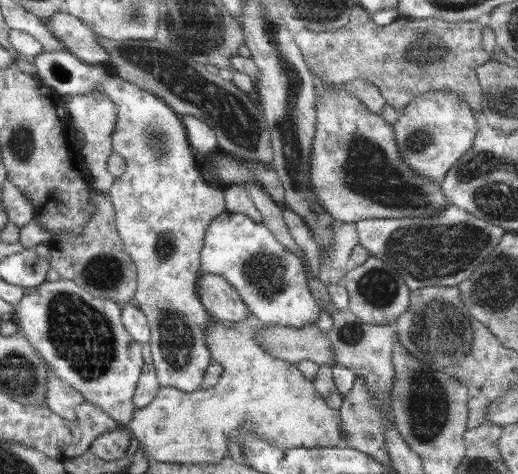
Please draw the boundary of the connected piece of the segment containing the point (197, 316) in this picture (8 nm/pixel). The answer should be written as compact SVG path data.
M65 50L63 52L43 52L39 56L35 56L33 59L35 68L37 68L39 78L47 86L53 88L61 95L67 94L77 95L77 94L91 94L91 92L105 92L109 96L109 100L113 102L115 108L117 108L117 120L114 123L112 134L110 135L110 142L112 146L112 154L117 154L122 157L125 162L126 168L125 173L123 173L119 178L114 179L113 187L108 191L108 196L110 197L111 203L114 206L116 214L116 229L123 240L123 248L125 248L126 254L131 258L131 261L136 267L137 276L137 290L135 291L135 298L139 302L140 309L148 320L148 325L150 328L150 341L148 342L151 347L151 356L153 358L153 366L155 366L155 371L157 371L157 379L159 379L159 386L165 386L169 388L175 388L183 390L186 393L192 393L193 390L197 390L203 382L203 376L205 376L205 370L211 362L211 351L207 347L207 341L205 341L205 332L207 332L207 326L209 326L213 316L206 311L205 306L200 301L197 292L197 280L200 278L200 252L203 248L204 236L206 227L209 227L209 223L222 212L226 211L224 194L213 184L205 181L199 168L197 168L197 162L195 162L195 152L192 146L188 142L188 135L185 131L185 127L181 120L181 116L173 111L165 101L153 95L153 93L141 89L137 85L122 79L117 74L109 73L103 67L99 65L92 65L81 61L75 55L71 54L69 51Z

